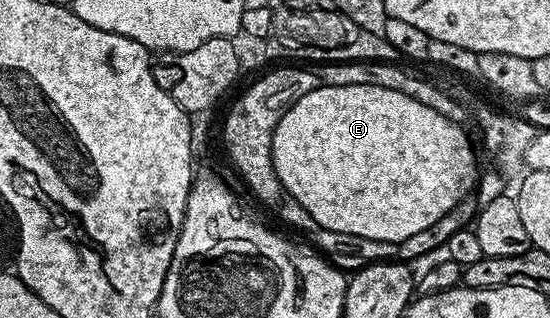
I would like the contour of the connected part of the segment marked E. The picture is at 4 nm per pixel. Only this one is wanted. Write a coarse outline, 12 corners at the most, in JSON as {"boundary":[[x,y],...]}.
{"boundary":[[319,86],[272,158],[319,229],[399,245],[475,191],[463,125]]}

